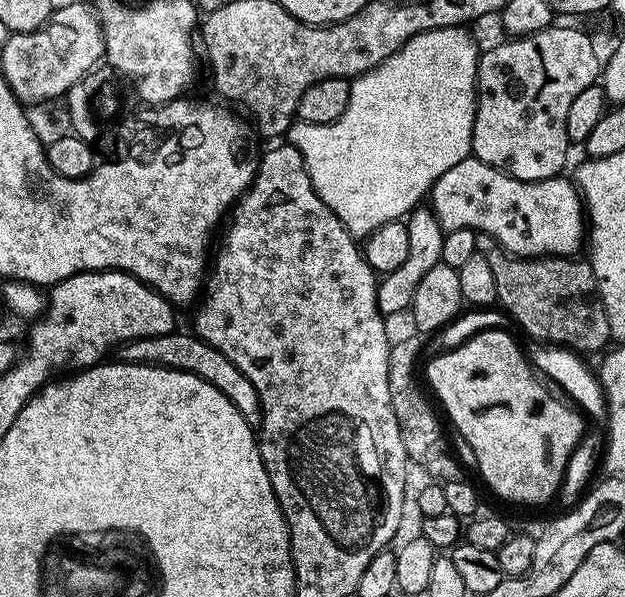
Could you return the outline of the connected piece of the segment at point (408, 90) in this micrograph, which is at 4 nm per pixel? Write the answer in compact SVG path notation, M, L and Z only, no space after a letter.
M458 26L456 28L436 28L415 34L415 38L411 38L399 51L391 54L391 58L379 62L379 66L367 70L350 83L347 110L343 110L343 114L339 114L339 118L335 122L327 122L326 124L295 122L290 126L287 133L287 143L295 146L295 150L299 150L299 154L303 154L303 162L307 166L311 186L315 186L315 194L319 194L319 198L323 198L325 205L336 214L339 222L343 222L345 229L355 238L367 237L387 222L408 217L409 213L428 197L436 180L443 178L443 174L447 174L447 170L451 170L451 166L456 166L457 163L470 159L473 151L473 127L475 126L475 110L477 109L479 51L477 52L477 44L473 41L472 34L465 31L469 30Z

